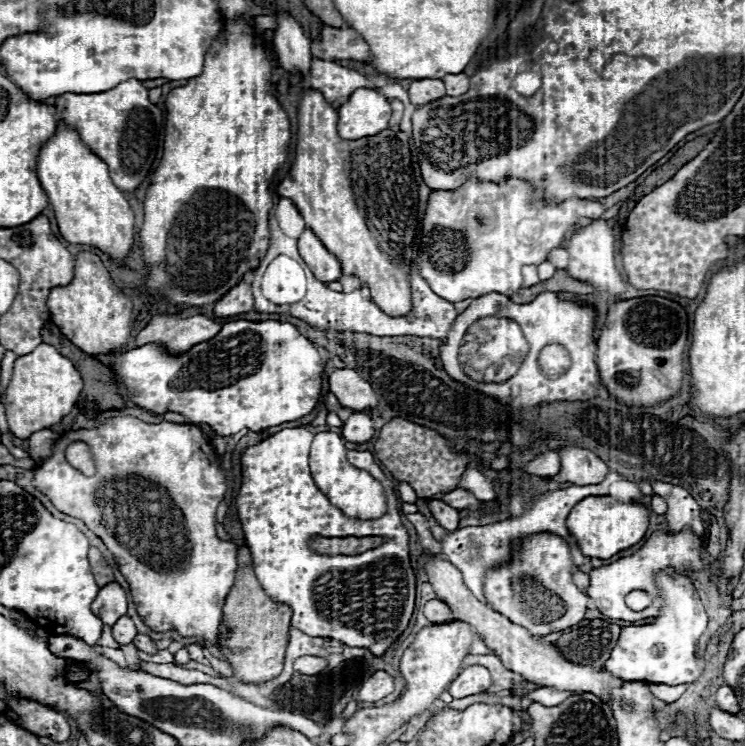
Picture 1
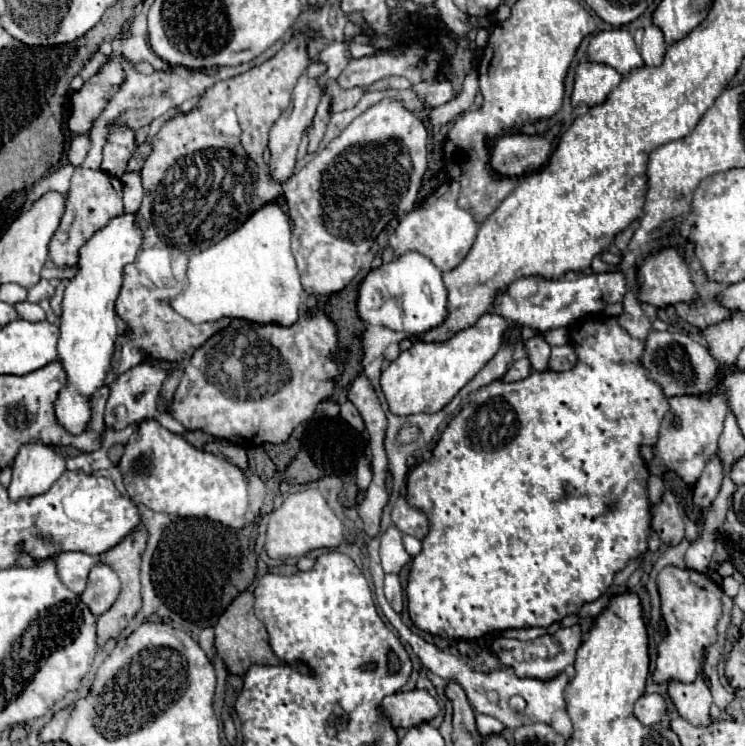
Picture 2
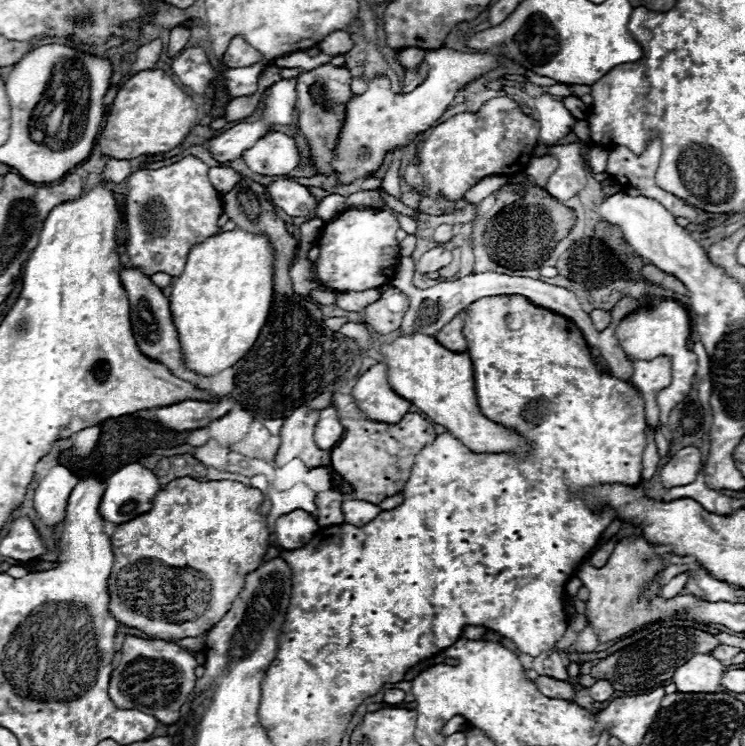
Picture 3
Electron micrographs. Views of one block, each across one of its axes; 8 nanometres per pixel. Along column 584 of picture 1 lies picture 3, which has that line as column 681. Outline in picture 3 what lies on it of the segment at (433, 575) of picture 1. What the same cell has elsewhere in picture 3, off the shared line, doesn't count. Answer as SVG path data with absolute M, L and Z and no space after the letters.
M696 654L672 676L678 692L720 692L724 666L712 654Z

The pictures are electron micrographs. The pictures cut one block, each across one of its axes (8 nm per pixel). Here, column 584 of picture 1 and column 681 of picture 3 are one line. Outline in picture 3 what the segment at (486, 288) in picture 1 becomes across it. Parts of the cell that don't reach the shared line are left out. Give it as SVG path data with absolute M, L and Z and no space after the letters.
M654 138L646 150L642 154L634 154L632 150L610 150L610 156L608 156L608 174L614 176L630 196L648 196L648 198L654 198L658 200L660 204L664 204L676 218L688 218L690 222L696 222L698 214L692 206L688 206L684 200L680 200L678 196L662 190L658 184L656 184L656 170L658 170L658 162L660 162L660 154L662 154L662 142L660 138Z

